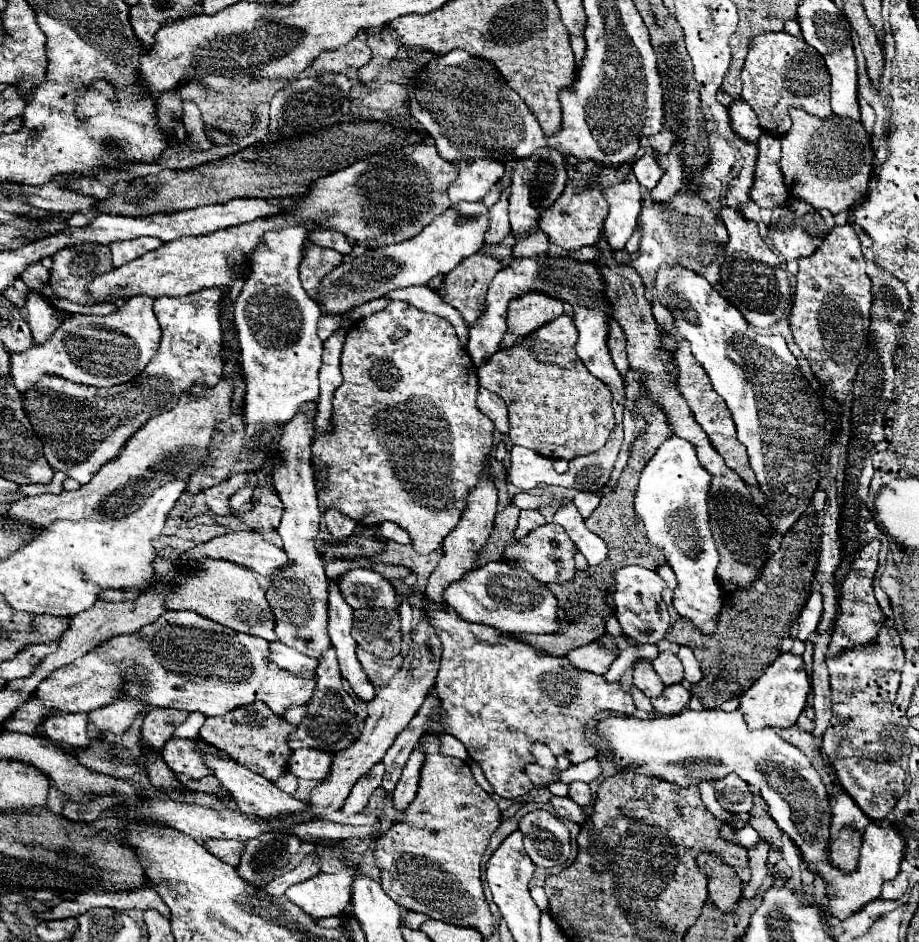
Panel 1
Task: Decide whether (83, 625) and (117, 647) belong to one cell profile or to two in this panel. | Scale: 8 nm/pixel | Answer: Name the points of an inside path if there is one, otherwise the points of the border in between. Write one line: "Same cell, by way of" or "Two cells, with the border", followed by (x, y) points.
Two cells, with the border (81, 657), (94, 651), (98, 644), (112, 639), (112, 636), (130, 635), (139, 630)

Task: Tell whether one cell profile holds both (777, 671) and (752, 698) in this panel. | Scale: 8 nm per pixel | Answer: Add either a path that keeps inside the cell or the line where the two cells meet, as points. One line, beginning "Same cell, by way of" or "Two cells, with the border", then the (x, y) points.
Same cell, by way of (764, 684)

